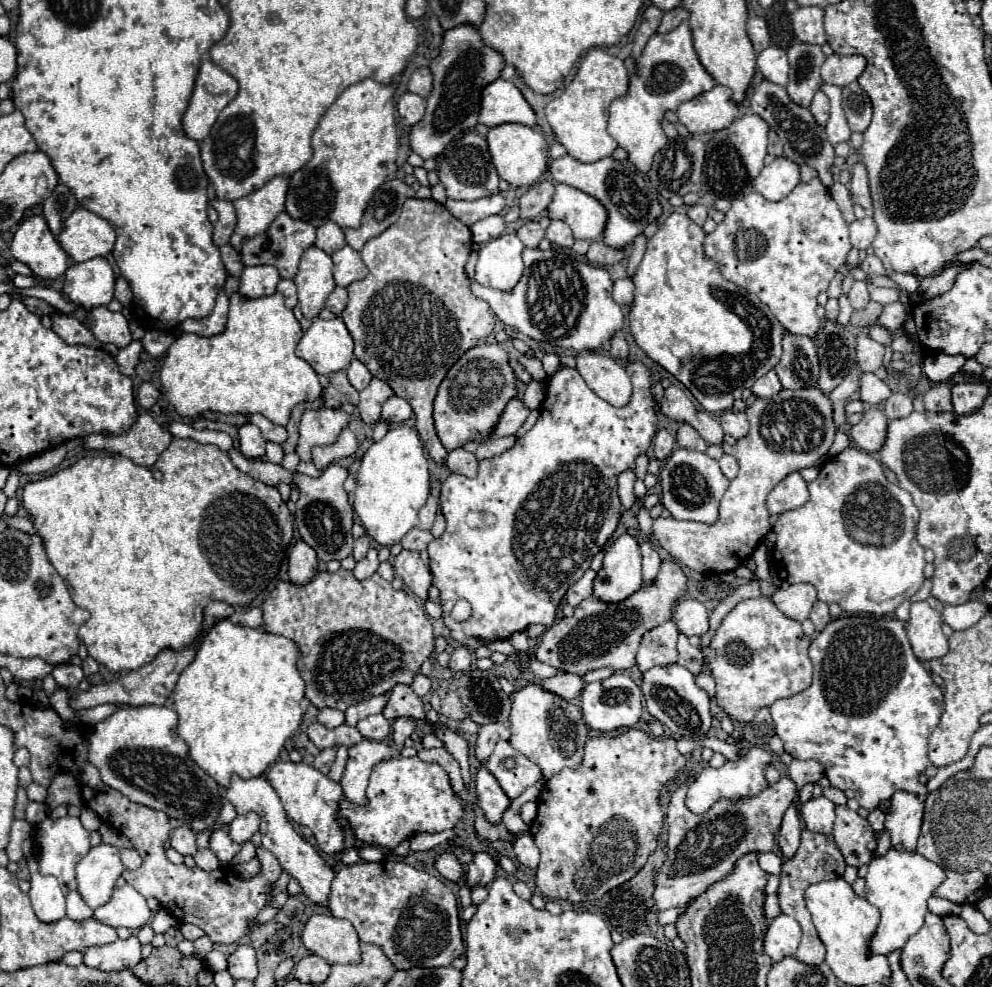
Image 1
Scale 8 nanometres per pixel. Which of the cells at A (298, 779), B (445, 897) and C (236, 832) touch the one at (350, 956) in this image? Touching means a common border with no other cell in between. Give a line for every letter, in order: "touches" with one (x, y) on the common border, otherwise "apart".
A: apart
B: touches (348, 920)
C: apart

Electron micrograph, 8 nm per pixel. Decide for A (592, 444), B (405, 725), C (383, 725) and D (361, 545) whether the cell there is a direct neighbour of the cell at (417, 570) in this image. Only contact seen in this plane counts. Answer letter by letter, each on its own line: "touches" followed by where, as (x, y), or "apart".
A: touches (431, 573)
B: apart
C: apart
D: apart

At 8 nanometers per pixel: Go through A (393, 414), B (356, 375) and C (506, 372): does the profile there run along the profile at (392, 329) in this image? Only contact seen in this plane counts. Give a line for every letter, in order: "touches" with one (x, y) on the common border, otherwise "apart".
A: touches (407, 401)
B: touches (364, 364)
C: touches (437, 390)

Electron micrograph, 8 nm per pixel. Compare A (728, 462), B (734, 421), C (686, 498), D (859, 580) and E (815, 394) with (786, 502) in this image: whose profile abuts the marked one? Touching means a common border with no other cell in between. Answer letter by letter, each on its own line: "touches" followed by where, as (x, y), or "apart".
A: apart
B: apart
C: apart
D: touches (800, 505)
E: touches (772, 489)

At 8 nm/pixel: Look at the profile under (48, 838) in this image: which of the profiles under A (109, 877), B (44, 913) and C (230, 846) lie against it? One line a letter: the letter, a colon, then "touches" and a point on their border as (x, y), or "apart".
A: touches (78, 861)
B: touches (51, 875)
C: apart

